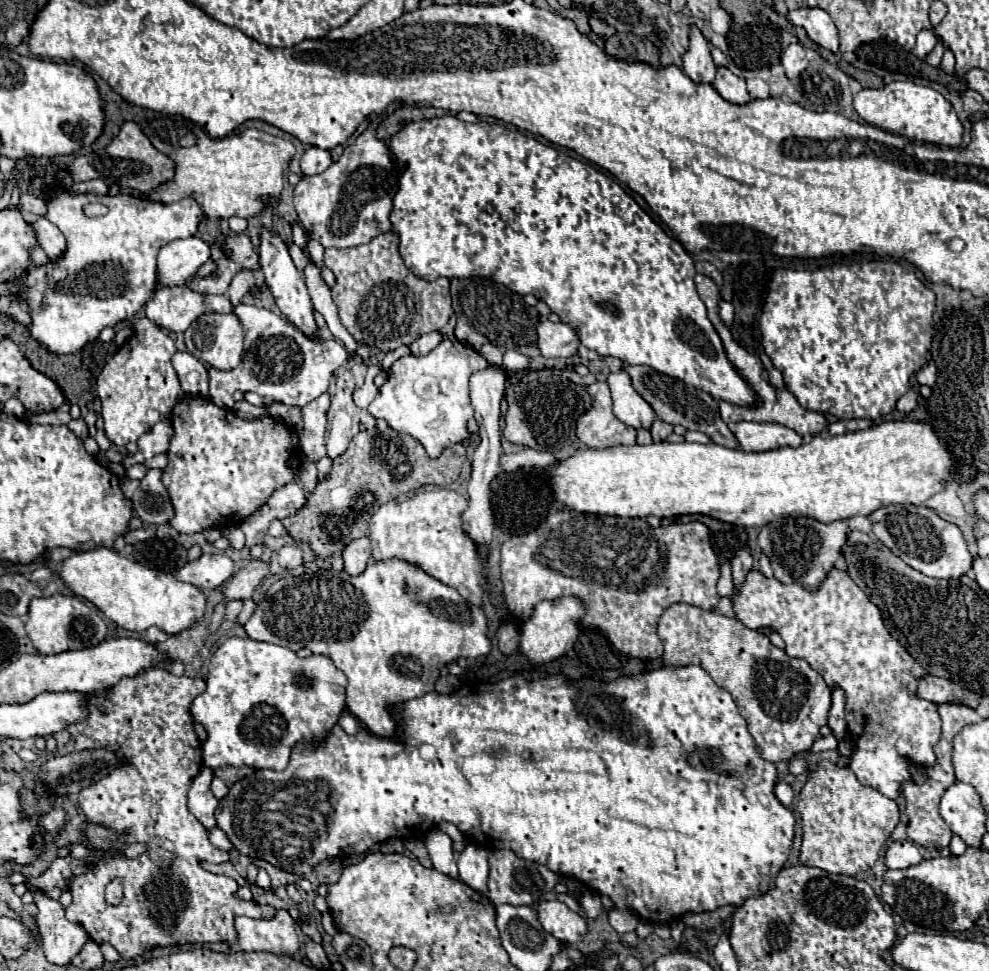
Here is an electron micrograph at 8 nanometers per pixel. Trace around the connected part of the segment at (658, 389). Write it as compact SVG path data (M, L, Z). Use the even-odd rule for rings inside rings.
M626 366L624 368L630 378L632 378L632 384L634 384L634 390L654 408L656 416L672 426L680 424L684 426L686 430L698 430L698 432L704 432L708 434L716 444L722 444L726 448L736 448L738 442L734 438L734 434L730 432L730 428L722 422L720 418L720 412L718 412L718 402L702 392L702 390L696 390L676 378L670 378L666 374L660 374L648 366Z

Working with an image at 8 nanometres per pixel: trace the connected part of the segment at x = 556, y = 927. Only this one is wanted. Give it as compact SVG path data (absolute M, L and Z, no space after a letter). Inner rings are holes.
M544 900L536 904L536 910L538 910L544 930L564 944L576 944L588 932L588 920L580 916L578 912L570 910L564 902Z

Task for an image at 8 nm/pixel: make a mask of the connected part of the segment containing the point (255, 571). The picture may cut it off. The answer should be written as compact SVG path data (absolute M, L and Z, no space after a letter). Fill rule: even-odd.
M260 560L248 562L242 570L238 570L224 588L226 600L246 600L252 596L254 588L260 584L260 580L268 574L268 564Z

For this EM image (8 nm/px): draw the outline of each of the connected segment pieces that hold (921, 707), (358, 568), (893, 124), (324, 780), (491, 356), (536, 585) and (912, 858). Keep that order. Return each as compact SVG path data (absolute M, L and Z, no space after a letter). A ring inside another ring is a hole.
M750 570L744 578L744 584L734 590L732 596L734 612L740 622L748 628L774 628L786 642L786 654L792 658L806 660L826 684L840 684L846 692L846 724L856 752L852 754L850 770L856 774L858 782L882 792L888 798L900 794L902 780L910 780L910 762L916 764L934 764L932 746L940 740L940 716L936 704L916 698L916 688L922 676L926 674L914 658L898 644L886 630L880 610L868 600L868 596L858 588L858 584L844 572L832 570L830 576L820 584L816 592L804 590L800 584L780 584L776 578L766 578L758 570Z
M368 538L352 540L344 548L342 558L344 558L344 572L348 572L350 576L362 574L368 566L368 560L370 560L370 540Z
M912 80L893 81L880 90L864 88L854 94L854 110L872 126L900 134L908 140L920 140L938 146L960 146L962 122L958 120L952 104L936 90L914 83Z
M682 666L682 668L660 668L660 670L652 670L652 672L646 672L646 674L636 674L636 676L624 676L624 678L618 678L610 684L602 684L600 680L588 680L588 686L580 686L578 682L566 682L564 676L548 676L544 680L524 680L522 676L512 676L512 678L506 678L494 686L490 684L482 684L478 686L478 692L474 692L472 688L460 688L452 694L436 694L436 692L430 692L426 696L420 696L420 698L414 698L414 700L408 700L402 704L402 722L404 722L404 730L402 730L402 738L398 738L398 742L394 738L378 738L374 736L372 732L368 732L366 728L360 728L358 734L354 736L348 736L340 726L334 726L330 736L326 740L322 740L318 744L318 748L314 750L306 750L302 744L298 744L292 752L292 758L290 758L290 764L288 768L284 770L256 770L252 776L236 782L232 788L230 788L230 794L224 798L224 806L220 806L216 810L216 824L228 834L230 842L234 844L236 850L240 850L242 854L254 858L262 858L278 868L284 868L288 872L294 872L298 876L306 876L316 864L328 860L328 858L336 858L336 856L344 856L344 854L364 854L366 850L370 850L374 844L378 842L384 842L388 838L420 838L424 836L428 830L436 830L440 822L452 822L464 836L472 838L474 844L480 844L488 850L498 850L498 848L510 848L514 850L520 858L526 858L526 860L532 860L532 862L540 862L544 866L548 866L552 872L560 874L560 876L572 876L584 884L588 884L594 892L598 894L606 894L614 900L616 908L630 908L634 910L640 918L644 920L650 920L650 922L674 922L678 918L682 918L684 912L708 912L708 910L716 910L724 904L732 904L732 906L740 906L746 898L750 896L760 896L764 894L766 890L770 890L774 886L774 878L778 874L778 870L784 866L788 854L790 854L790 846L792 846L792 838L794 838L794 816L788 808L784 808L776 796L774 796L774 784L776 784L776 766L768 760L764 760L758 752L756 752L756 744L754 744L754 738L748 734L748 728L746 728L746 720L740 716L732 696L718 688L714 684L714 680L708 676L706 670L702 670L700 666Z
M484 344L480 352L482 352L482 356L484 356L490 364L496 364L496 366L502 364L502 352L500 352L496 346L492 346L492 344Z
M560 508L556 514L550 514L548 520L542 526L538 526L534 532L524 534L524 536L512 536L510 540L506 540L502 544L502 566L500 566L500 570L502 570L502 582L504 582L504 594L506 594L508 610L510 610L512 616L516 616L518 622L526 622L532 616L534 606L542 600L554 600L554 598L560 598L560 596L576 596L576 598L582 600L582 604L586 608L586 614L582 616L580 624L602 630L616 650L620 650L626 656L640 658L640 660L654 660L654 658L662 656L662 642L656 634L656 624L658 624L658 620L660 620L660 616L666 608L670 608L676 602L686 602L686 604L692 604L692 606L698 606L698 608L704 608L704 610L712 610L712 608L716 608L716 604L720 600L720 596L716 598L716 582L720 578L720 564L718 564L718 556L714 552L714 546L710 542L710 530L702 522L670 524L670 526L652 528L644 518L598 516L598 514L584 514L584 512L574 512L574 510L568 510L568 508Z
M896 840L890 844L884 856L886 868L910 868L922 860L920 850L910 840Z

